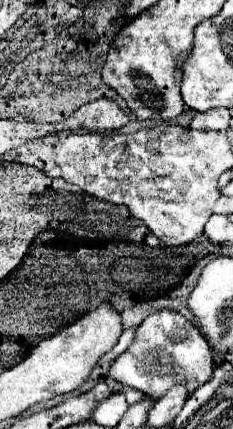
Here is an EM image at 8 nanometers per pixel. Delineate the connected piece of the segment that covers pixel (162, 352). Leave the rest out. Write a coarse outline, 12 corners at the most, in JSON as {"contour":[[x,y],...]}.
{"contour":[[181,313],[143,319],[109,375],[159,399],[209,381],[213,353]]}

